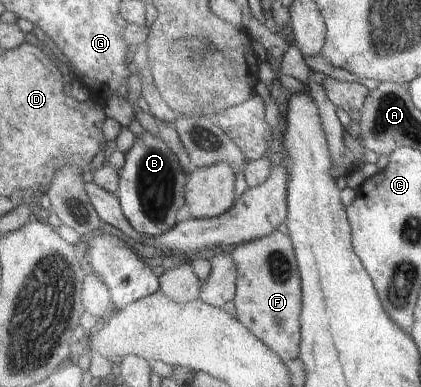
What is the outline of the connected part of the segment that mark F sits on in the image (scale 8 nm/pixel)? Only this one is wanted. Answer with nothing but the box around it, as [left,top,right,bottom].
[229,232,302,360]

